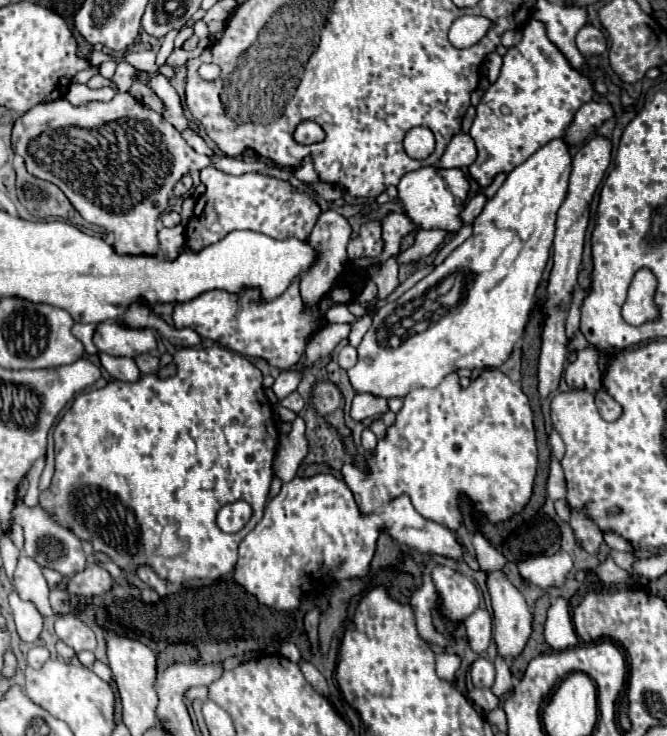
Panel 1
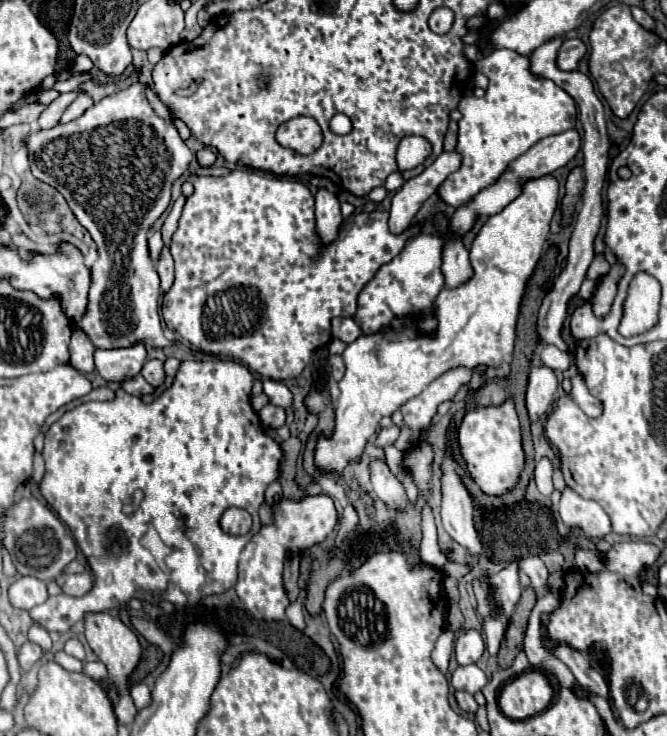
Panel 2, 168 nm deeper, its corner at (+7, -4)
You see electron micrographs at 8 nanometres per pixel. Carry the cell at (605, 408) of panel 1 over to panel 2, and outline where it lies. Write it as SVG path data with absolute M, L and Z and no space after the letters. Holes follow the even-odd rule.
M580 375L572 377L572 391L570 397L576 401L576 405L588 415L588 417L598 417L602 413L602 403L590 395L590 391L584 385L584 379Z

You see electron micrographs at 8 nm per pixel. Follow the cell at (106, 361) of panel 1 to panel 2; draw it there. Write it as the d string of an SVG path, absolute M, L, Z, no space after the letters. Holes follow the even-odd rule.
M138 375L136 379L130 379L126 383L122 383L122 389L130 395L148 395L148 393L154 393L154 387L150 383L146 383L146 379L142 375Z

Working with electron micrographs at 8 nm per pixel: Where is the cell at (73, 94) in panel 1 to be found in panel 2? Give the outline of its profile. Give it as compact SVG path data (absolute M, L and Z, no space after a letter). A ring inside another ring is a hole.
M78 95L78 97L66 107L64 115L60 117L60 123L68 123L68 121L72 121L72 119L78 119L92 103L94 103L94 101L92 101L88 95Z

